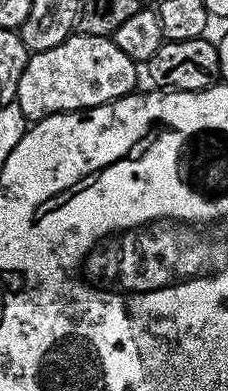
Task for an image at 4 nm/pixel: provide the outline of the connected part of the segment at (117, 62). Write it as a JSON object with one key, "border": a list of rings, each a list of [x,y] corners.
{"border":[[[73,33],[65,38],[56,48],[48,48],[39,54],[31,53],[26,62],[24,76],[20,76],[18,97],[16,99],[20,112],[28,120],[47,118],[49,114],[65,114],[67,112],[85,112],[105,102],[115,102],[125,94],[135,93],[138,82],[139,63],[134,62],[125,52],[116,48],[113,37],[88,36],[87,34]]]}

